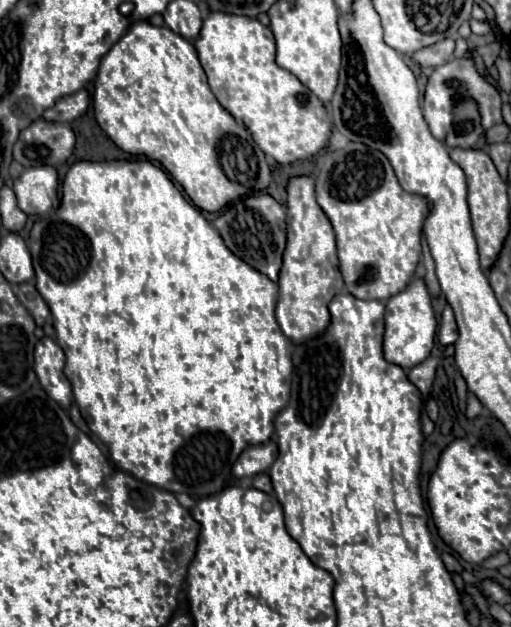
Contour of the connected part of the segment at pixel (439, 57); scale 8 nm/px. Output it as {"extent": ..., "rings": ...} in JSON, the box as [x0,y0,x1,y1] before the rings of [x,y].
{"extent":[412,38,454,68],"rings":[[[444,38],[424,50],[418,50],[416,54],[412,54],[412,58],[420,64],[420,66],[428,66],[428,68],[436,68],[444,62],[448,62],[454,54],[454,38]]]}

